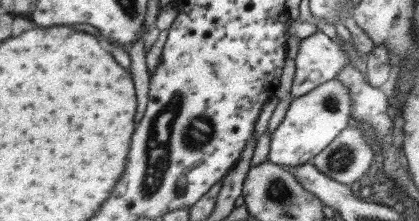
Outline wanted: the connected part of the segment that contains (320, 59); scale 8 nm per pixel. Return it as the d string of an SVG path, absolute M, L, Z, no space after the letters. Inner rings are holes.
M319 32L301 39L296 57L293 59L295 71L290 86L291 97L304 95L307 91L318 87L318 84L332 79L348 63L348 55L346 51L344 54L343 50L346 50L344 46L338 46L328 36L321 35Z

